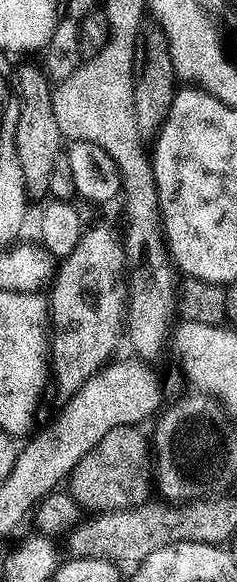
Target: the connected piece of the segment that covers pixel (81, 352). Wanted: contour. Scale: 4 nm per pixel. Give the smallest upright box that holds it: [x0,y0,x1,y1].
[47,225,129,399]

